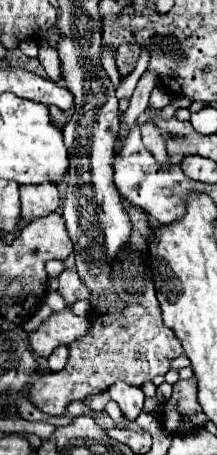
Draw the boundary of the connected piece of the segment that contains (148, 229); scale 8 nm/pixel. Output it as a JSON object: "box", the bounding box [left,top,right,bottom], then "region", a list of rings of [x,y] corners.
{"box":[29,198,183,416],"region":[[[123,198],[123,206],[131,218],[133,232],[113,262],[113,290],[117,292],[119,300],[125,302],[125,308],[119,314],[101,314],[89,310],[87,318],[91,320],[91,328],[85,336],[71,344],[67,366],[61,372],[37,374],[33,378],[29,384],[29,400],[49,416],[65,414],[65,408],[71,402],[103,392],[117,380],[141,388],[147,380],[167,374],[171,370],[171,360],[183,354],[175,332],[163,324],[161,306],[149,274],[149,238],[153,238],[153,226],[149,224],[147,214],[137,206],[131,206],[129,200]]]}

